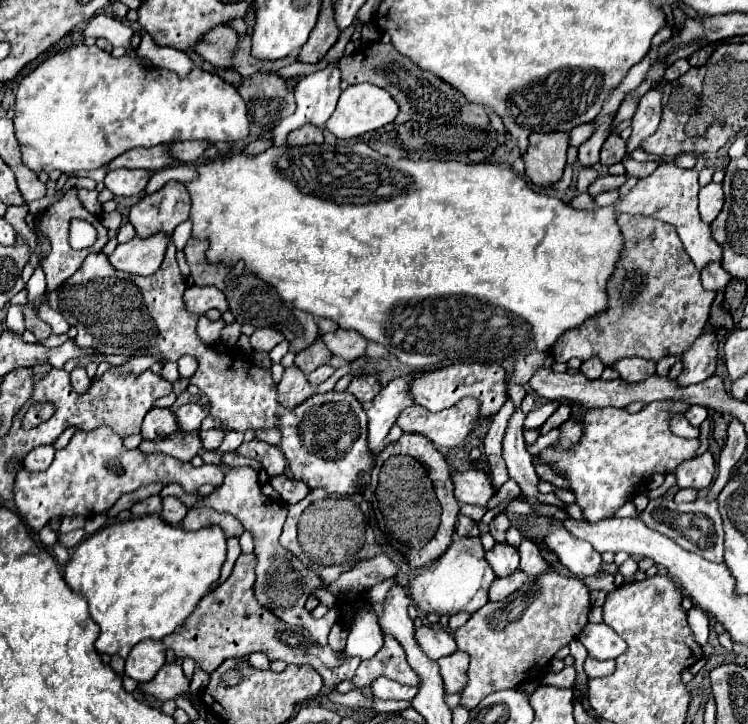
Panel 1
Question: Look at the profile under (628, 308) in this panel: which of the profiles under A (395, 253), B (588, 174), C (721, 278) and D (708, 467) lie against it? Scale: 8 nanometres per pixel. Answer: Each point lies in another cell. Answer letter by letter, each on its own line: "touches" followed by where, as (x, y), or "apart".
A: touches (606, 287)
B: apart
C: touches (703, 286)
D: apart

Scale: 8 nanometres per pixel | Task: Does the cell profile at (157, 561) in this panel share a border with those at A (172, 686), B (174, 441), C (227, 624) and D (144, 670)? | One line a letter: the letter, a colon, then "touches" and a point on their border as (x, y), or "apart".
A: apart
B: apart
C: touches (189, 616)
D: touches (142, 641)

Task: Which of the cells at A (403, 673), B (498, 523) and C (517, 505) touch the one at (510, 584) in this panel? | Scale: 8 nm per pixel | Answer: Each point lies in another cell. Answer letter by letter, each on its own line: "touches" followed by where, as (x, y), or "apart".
A: apart
B: apart
C: apart

